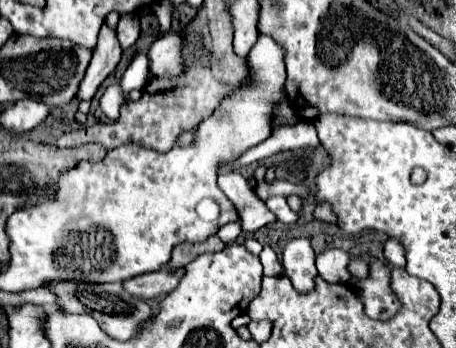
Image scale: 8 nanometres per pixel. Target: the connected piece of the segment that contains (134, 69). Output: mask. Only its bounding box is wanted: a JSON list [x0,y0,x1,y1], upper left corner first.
[120,51,148,93]

